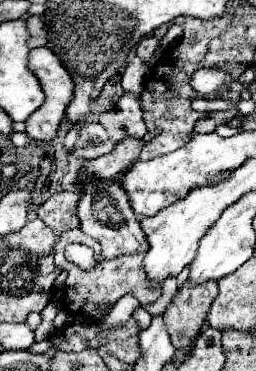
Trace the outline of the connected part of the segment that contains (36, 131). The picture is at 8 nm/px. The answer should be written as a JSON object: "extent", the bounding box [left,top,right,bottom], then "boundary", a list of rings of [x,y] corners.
{"extent":[26,47,74,141],"boundary":[[[48,47],[32,49],[28,63],[30,63],[30,69],[34,71],[34,75],[38,75],[38,79],[42,81],[42,89],[46,93],[46,101],[38,111],[34,111],[30,115],[30,119],[26,119],[26,135],[30,139],[34,139],[34,141],[52,141],[56,137],[60,121],[64,119],[66,107],[74,97],[74,81],[72,81],[70,73],[62,67],[60,59]]]}

